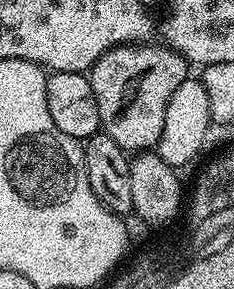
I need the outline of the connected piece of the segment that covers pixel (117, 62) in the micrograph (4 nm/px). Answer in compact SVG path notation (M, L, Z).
M162 43L114 45L105 51L105 55L101 55L89 70L102 132L126 149L128 154L154 150L165 125L165 107L169 107L169 99L173 99L173 91L188 80L187 69L188 61Z

